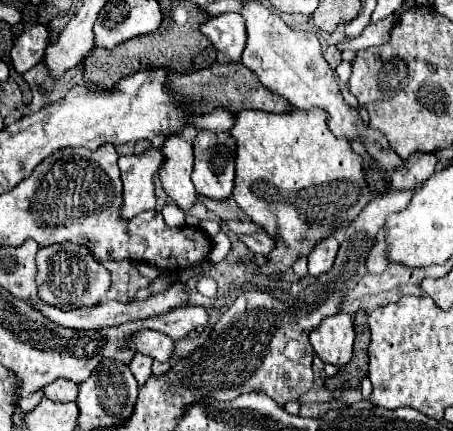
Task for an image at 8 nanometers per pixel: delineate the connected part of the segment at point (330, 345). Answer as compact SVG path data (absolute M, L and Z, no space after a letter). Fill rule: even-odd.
M338 312L320 322L316 330L310 332L310 344L314 352L326 364L344 366L352 358L354 344L354 320L346 312Z

